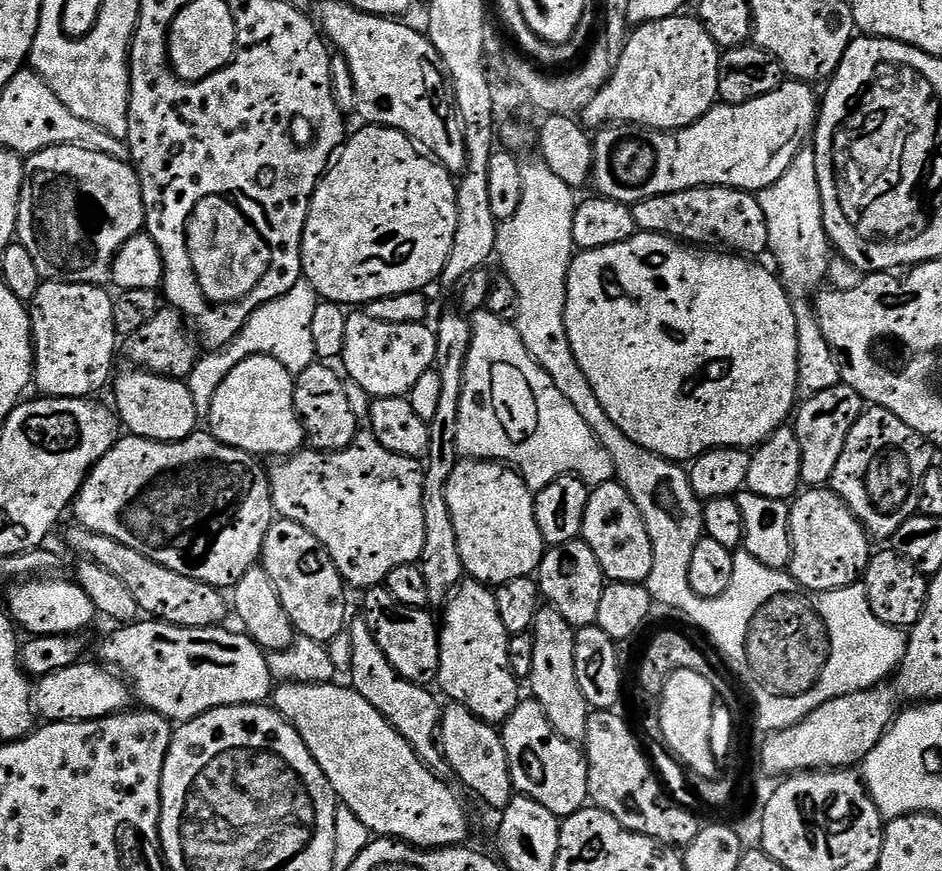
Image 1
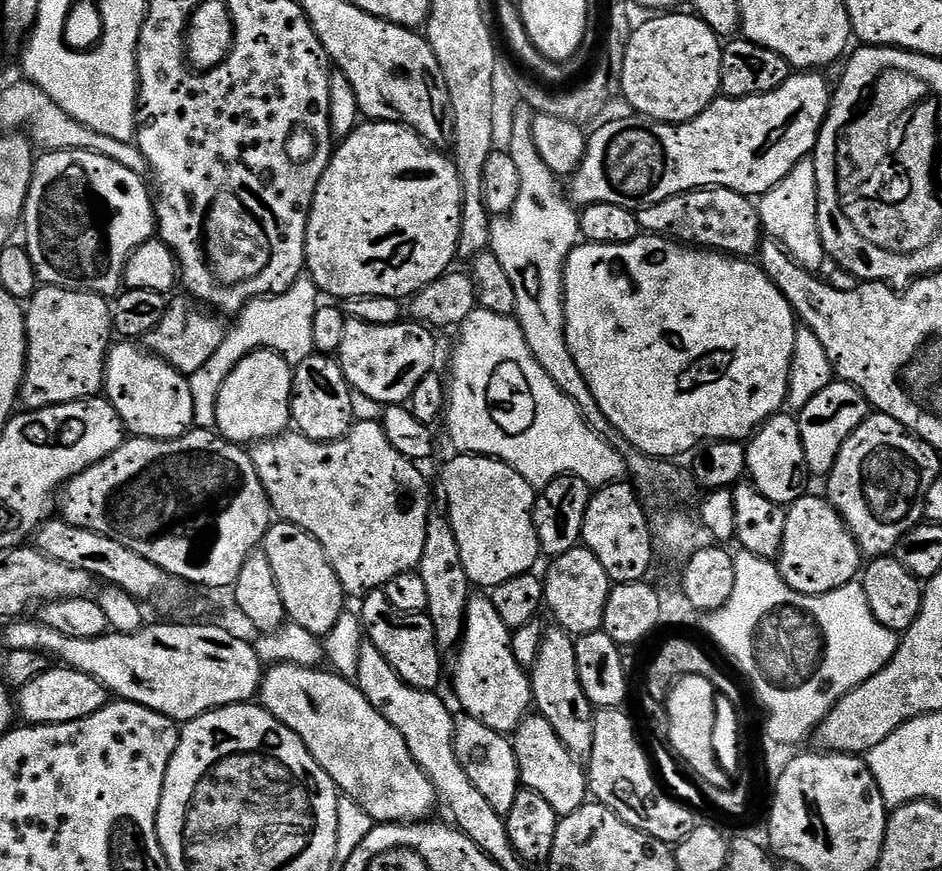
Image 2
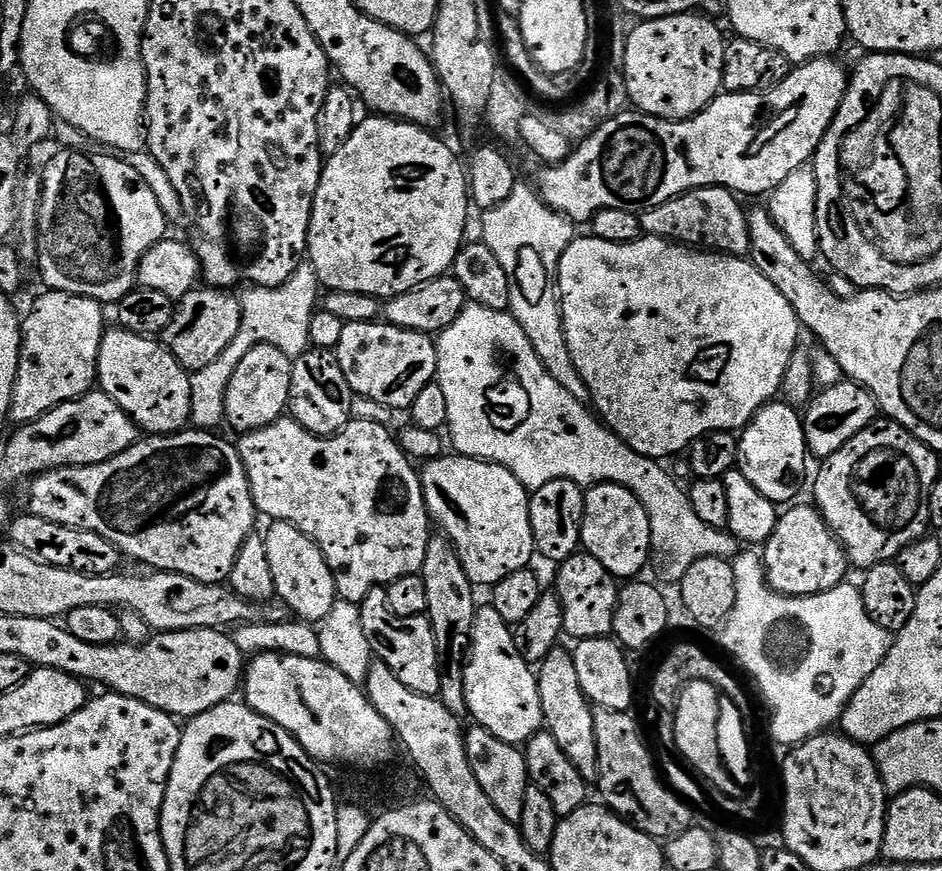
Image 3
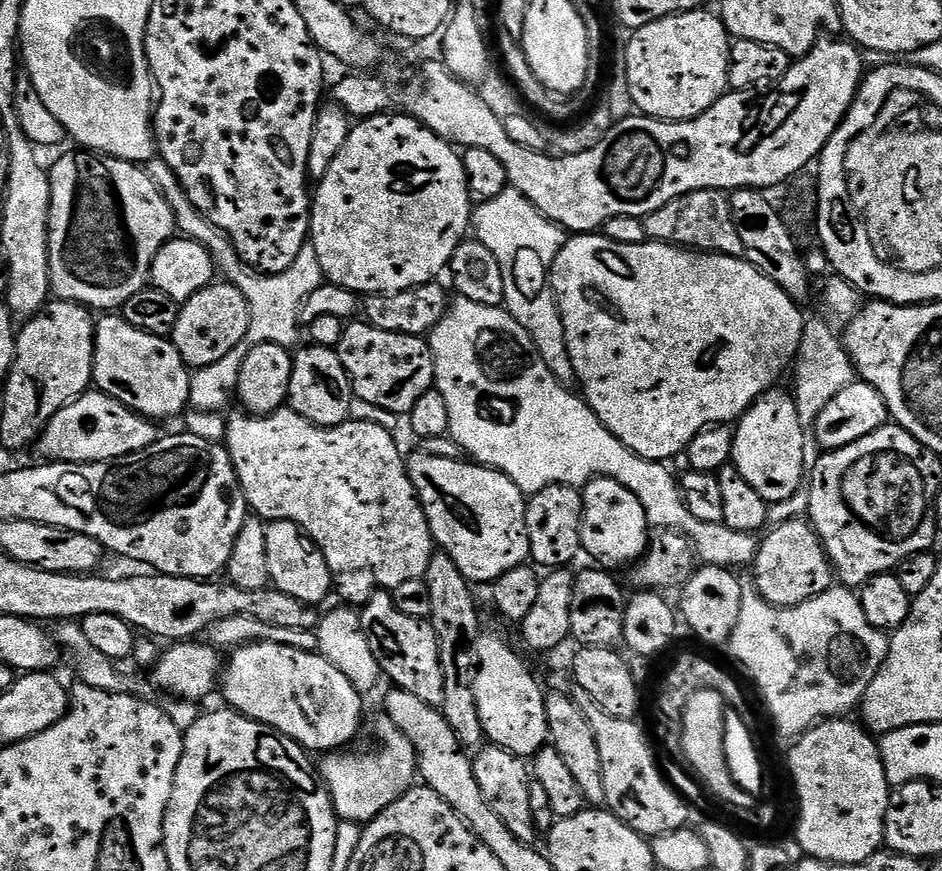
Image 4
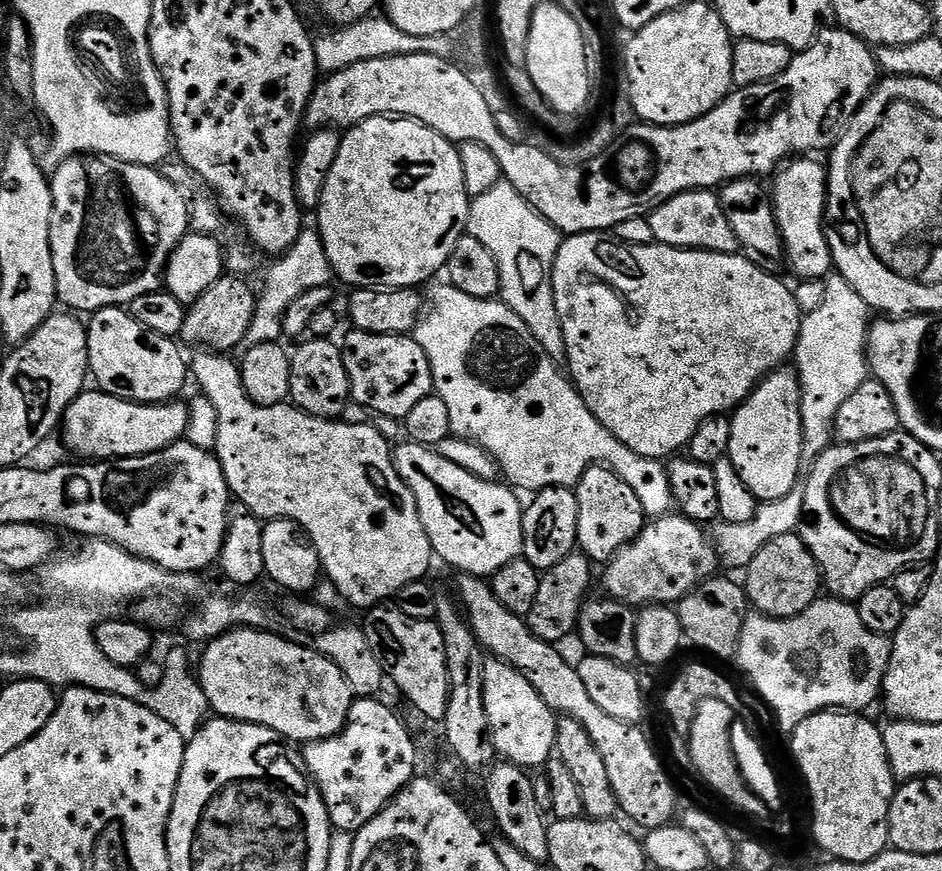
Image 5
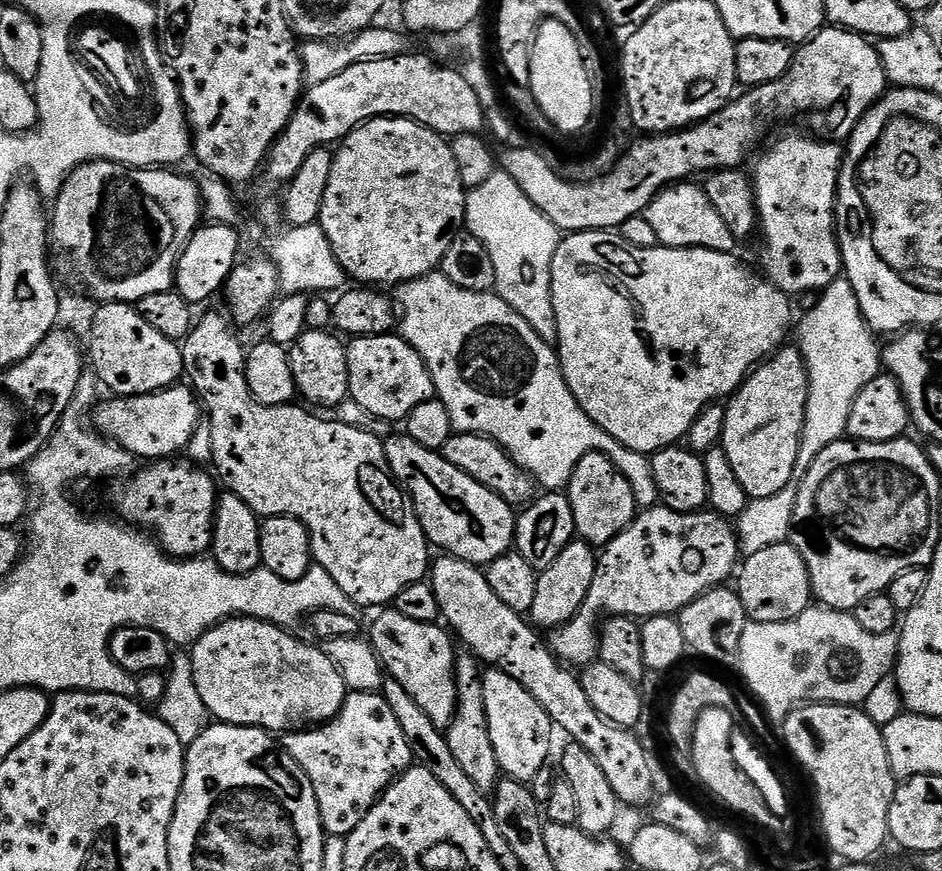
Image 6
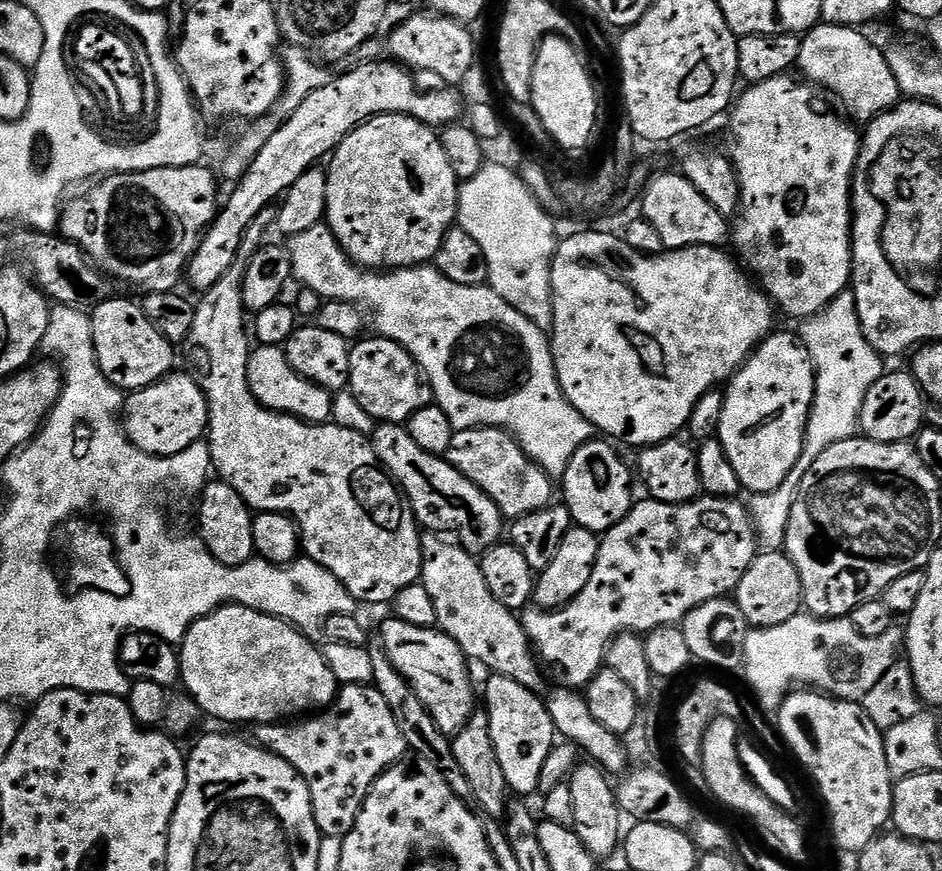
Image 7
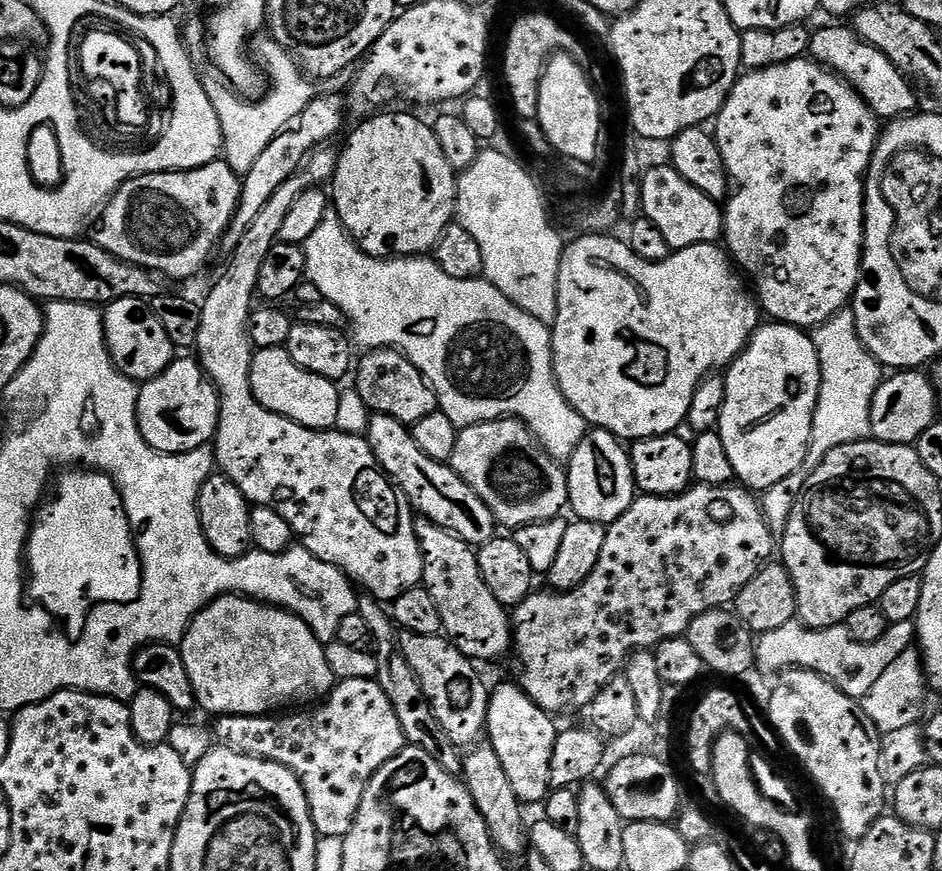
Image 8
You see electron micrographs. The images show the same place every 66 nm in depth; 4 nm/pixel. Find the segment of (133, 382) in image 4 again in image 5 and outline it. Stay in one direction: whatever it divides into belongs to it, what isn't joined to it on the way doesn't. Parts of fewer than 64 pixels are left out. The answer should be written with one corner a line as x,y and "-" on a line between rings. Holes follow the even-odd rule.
123,307
99,308
91,313
86,324
88,330
88,371
91,379
96,379
95,387
99,391
129,400
135,404
163,404
177,399
176,396
190,380
190,364
180,353
181,345
171,336
154,334
154,330
146,330
142,322
138,322

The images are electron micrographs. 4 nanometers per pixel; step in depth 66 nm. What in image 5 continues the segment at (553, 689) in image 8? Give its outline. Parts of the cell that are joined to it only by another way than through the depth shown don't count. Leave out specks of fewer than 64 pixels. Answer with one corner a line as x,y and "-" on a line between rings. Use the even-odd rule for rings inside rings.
679,514
657,516
649,519
641,532
607,561
605,568
608,569
604,572
603,591
613,600
620,600
629,606
672,606
694,591
703,580
709,579
717,571
716,564
718,568
716,545
712,543
709,533
695,520
689,520
688,517

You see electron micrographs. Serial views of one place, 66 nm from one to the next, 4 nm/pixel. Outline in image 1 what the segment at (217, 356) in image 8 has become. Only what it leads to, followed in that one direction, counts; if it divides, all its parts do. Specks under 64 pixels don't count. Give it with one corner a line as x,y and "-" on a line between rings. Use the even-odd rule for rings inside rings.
360,434
354,443
337,452
301,450
273,464
267,473
275,515
310,530
330,554
349,589
383,585
390,570
419,561
422,542
426,542
426,522
422,518
424,477
413,461
386,450
371,434

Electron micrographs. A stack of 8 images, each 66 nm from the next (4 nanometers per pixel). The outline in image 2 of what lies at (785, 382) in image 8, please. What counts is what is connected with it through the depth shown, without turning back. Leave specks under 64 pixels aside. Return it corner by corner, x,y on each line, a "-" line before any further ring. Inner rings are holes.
777,414
771,416
767,422
756,429
754,435
747,441
748,470
750,483
770,502
778,502
785,506
793,504
795,500
805,495
804,451
802,450
802,434
800,422
795,415

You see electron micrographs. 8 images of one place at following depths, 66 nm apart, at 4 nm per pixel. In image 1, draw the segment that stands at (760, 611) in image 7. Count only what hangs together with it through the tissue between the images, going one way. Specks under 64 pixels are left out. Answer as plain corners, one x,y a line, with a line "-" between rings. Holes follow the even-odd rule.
828,486
808,488
791,501
790,507
791,576
808,592
842,590
861,583
874,555
873,541
840,495

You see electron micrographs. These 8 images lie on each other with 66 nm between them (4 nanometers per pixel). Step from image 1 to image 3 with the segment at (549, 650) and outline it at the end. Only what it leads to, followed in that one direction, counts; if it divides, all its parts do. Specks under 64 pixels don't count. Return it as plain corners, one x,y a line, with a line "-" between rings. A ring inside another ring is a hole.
558,646
538,665
538,694
542,698
542,714
544,728
562,746
562,754
570,758
574,770
586,782
592,782
599,777
598,738
594,730
596,712
590,703
588,695
578,682
578,670
574,670
574,658
571,651

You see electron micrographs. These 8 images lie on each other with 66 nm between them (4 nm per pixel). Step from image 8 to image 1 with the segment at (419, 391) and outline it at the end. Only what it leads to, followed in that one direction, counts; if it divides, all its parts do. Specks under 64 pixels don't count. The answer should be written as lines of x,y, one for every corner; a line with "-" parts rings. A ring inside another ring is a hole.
364,310
348,312
343,371
349,381
357,383
371,398
407,397
414,382
433,368
435,362
436,334
427,323
378,322
378,318
370,318

